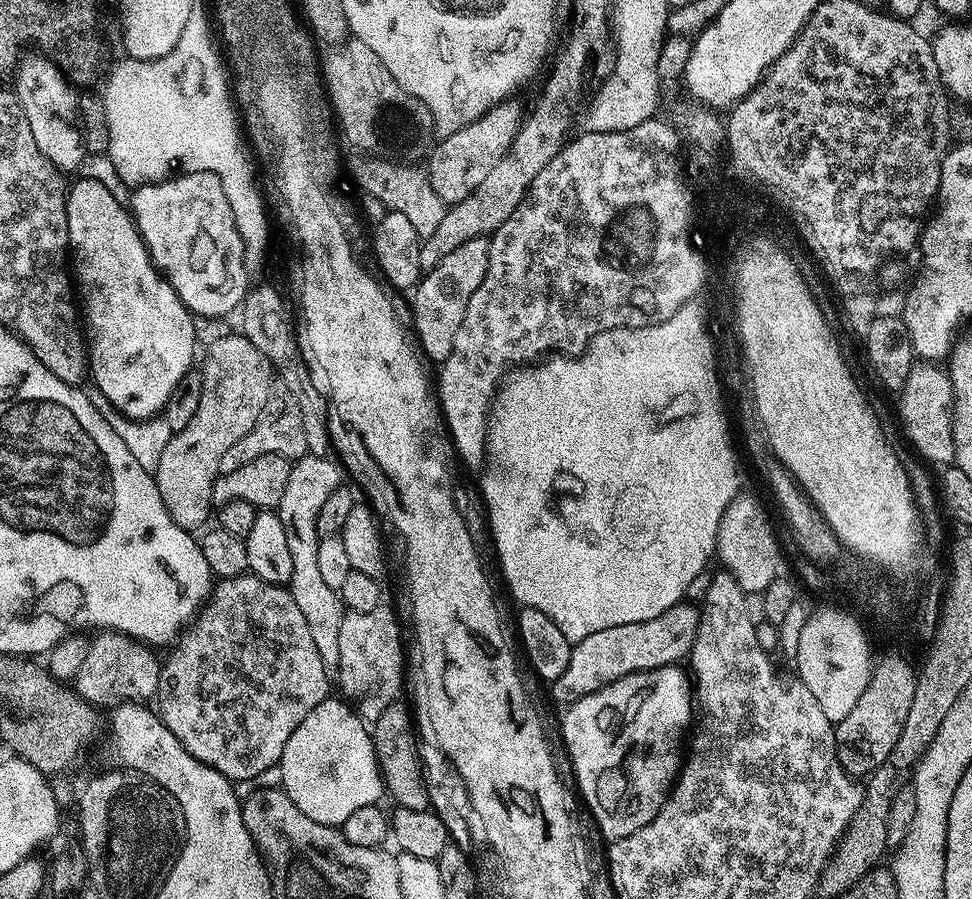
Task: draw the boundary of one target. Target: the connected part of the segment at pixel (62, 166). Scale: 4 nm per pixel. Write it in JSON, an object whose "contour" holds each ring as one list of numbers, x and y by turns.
{"contour":[[36,54,34,58,23,57,14,73,14,91,22,106,26,120,33,131,38,150,54,162,63,173,76,172,84,163,86,151,79,126,79,97,73,85,51,59]]}

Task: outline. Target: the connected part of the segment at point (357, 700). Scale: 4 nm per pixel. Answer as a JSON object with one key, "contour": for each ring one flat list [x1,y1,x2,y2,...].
{"contour":[[387,606,370,610,366,614,345,611,342,630,338,630,338,675,344,690,343,699,355,708,361,720,371,722,382,715,386,706,401,699,400,687,404,684,404,648,400,645,400,624]]}

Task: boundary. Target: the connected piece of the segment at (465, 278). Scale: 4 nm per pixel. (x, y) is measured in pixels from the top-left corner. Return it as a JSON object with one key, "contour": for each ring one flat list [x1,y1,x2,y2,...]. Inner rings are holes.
{"contour":[[482,236,462,242,462,246,458,246,458,250,450,250,450,254,446,254,438,266,427,269,411,293,412,320,416,323,415,339,418,344,420,339,419,347,422,352,424,347,423,355,429,361,443,362,450,358,450,350,454,350,454,334,458,334,462,318,466,318,466,306,470,306,474,290,478,290,478,286,482,286,482,278,486,278,488,243]]}

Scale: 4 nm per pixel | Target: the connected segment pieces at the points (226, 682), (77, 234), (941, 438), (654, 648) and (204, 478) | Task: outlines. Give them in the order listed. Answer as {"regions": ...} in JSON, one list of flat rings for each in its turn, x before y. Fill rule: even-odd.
{"regions":[[[245,574,236,576,232,580,220,580,212,589,212,595,208,597,207,604,200,610,199,616,180,633,175,644,171,647,172,653,168,656,168,661,163,661,160,670,160,691,158,701,158,715,164,721,166,727,178,738,178,742,198,762,218,770,227,780,233,782,251,782,255,776,262,774,266,770,277,767,282,758,282,750,286,750,286,738,298,730,298,722,318,706,318,702,329,699,328,676,330,670,322,666,322,658,318,654,318,649,314,647,314,638,310,638,310,626,306,626,306,618,302,618,302,610,298,610,298,602,294,602,291,591,287,587,276,584,267,584,258,577]],[[83,177,70,184,68,188,68,205,66,214,68,215,68,246,71,259,76,259,76,272,74,268,74,280,78,285,78,300,82,305,82,324,86,329,86,347,88,349,88,359,90,361,90,380,94,388,101,391,106,396,112,407,121,415,131,420,143,421,159,417,168,399,174,394,174,390,182,382,182,378,188,372,193,371,192,359,196,356,198,343,194,330,194,317,183,302,178,298,178,294,170,287,167,280,160,275,157,267,152,262,152,257,148,254,148,247,144,245,144,240,140,236,140,231,136,228,135,219,127,207,118,204,117,199,102,186,101,182,96,182,94,178]],[[932,362,913,363,904,387,898,393,900,420,912,444,932,464,948,466,956,459,952,433,952,379,943,367]],[[681,602,658,614,658,618,650,618,646,622,630,622,626,626,606,626,606,630,586,634,586,638,573,643,566,674,551,681,550,688,561,700,561,705,567,706,574,698,594,694,615,680,635,672,680,664,683,656,685,659,692,651,699,625,700,608,695,603]],[[226,334,207,352,200,372,202,402,198,402,198,411,190,418,190,426,172,433,154,471,158,494,162,494,170,518,189,530,203,529,209,523,208,515,214,512,212,487,221,475,222,454,254,430,274,392,271,362,243,334]]]}

